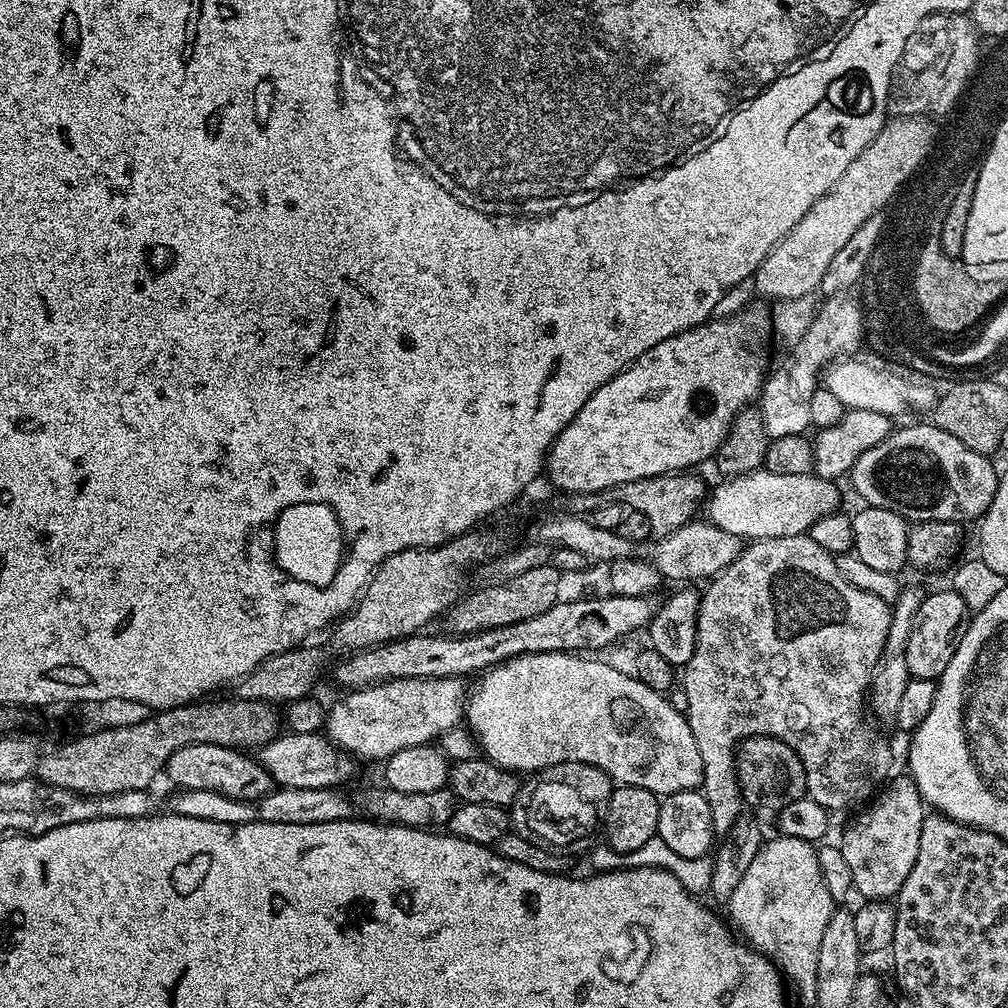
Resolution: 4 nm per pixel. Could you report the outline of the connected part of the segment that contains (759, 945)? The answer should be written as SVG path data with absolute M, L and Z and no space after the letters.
M781 834L776 838L769 844L767 841L754 858L756 864L772 864L772 896L768 896L768 900L764 900L764 896L760 896L760 900L748 900L748 904L752 904L752 938L747 943L776 965L789 985L792 983L802 995L811 997L816 990L819 946L833 914L834 902L830 898L830 890L826 890L822 866L818 866L817 845Z

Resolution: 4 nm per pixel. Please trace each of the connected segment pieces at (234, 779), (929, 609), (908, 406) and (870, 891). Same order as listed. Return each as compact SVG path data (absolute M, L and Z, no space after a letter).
M191 744L182 746L170 754L166 765L166 776L173 780L177 789L214 790L235 800L257 801L261 796L272 791L272 775L264 769L259 759L250 757L235 748L223 748L213 744Z
M929 591L925 595L922 606L916 612L916 621L910 630L910 642L906 642L906 666L909 677L939 681L946 666L950 666L950 658L954 658L954 650L958 646L969 616L970 610L966 602L962 602L962 598L956 592Z
M837 358L822 372L822 386L830 390L844 404L845 409L878 410L887 416L899 418L904 411L928 414L935 408L938 392L932 389L935 387L926 382L925 377L875 359L852 359L856 358Z
M901 774L894 780L863 809L865 812L845 830L844 841L838 844L850 866L853 889L861 892L868 902L884 902L895 897L914 866L914 858L918 858L926 805L916 783L907 775Z

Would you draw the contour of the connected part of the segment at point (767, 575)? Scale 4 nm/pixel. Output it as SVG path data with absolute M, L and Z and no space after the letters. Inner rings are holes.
M807 534L751 541L741 551L738 559L720 571L708 586L708 589L703 589L700 597L694 654L690 654L690 662L682 668L682 684L684 680L682 711L688 717L690 734L694 734L694 742L698 742L698 754L702 754L700 788L710 806L713 833L717 837L726 835L739 822L740 815L746 812L744 797L740 795L736 777L736 745L747 736L773 736L794 749L798 758L802 758L802 766L806 770L807 795L827 810L833 813L840 812L843 808L852 808L855 804L863 805L871 801L881 785L889 779L888 771L892 768L891 746L884 740L871 740L868 737L868 728L864 725L868 683L872 681L872 671L882 654L882 646L886 646L886 630L890 630L892 621L890 605L882 602L882 598L874 598L874 594L866 594L866 590L858 590L858 586L850 586L850 582L846 582L846 578L838 574L835 555L822 550L822 546L818 546L818 542L814 542L814 538L810 538Z

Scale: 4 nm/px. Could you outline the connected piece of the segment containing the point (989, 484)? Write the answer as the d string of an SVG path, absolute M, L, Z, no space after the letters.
M931 422L912 424L909 428L897 427L874 450L866 450L862 458L852 467L850 481L856 487L858 495L864 499L865 505L873 508L885 508L899 512L905 520L964 520L975 521L988 511L990 502L996 493L998 469L987 456L970 450L970 446L962 446L954 434L946 434L946 430L937 428Z

